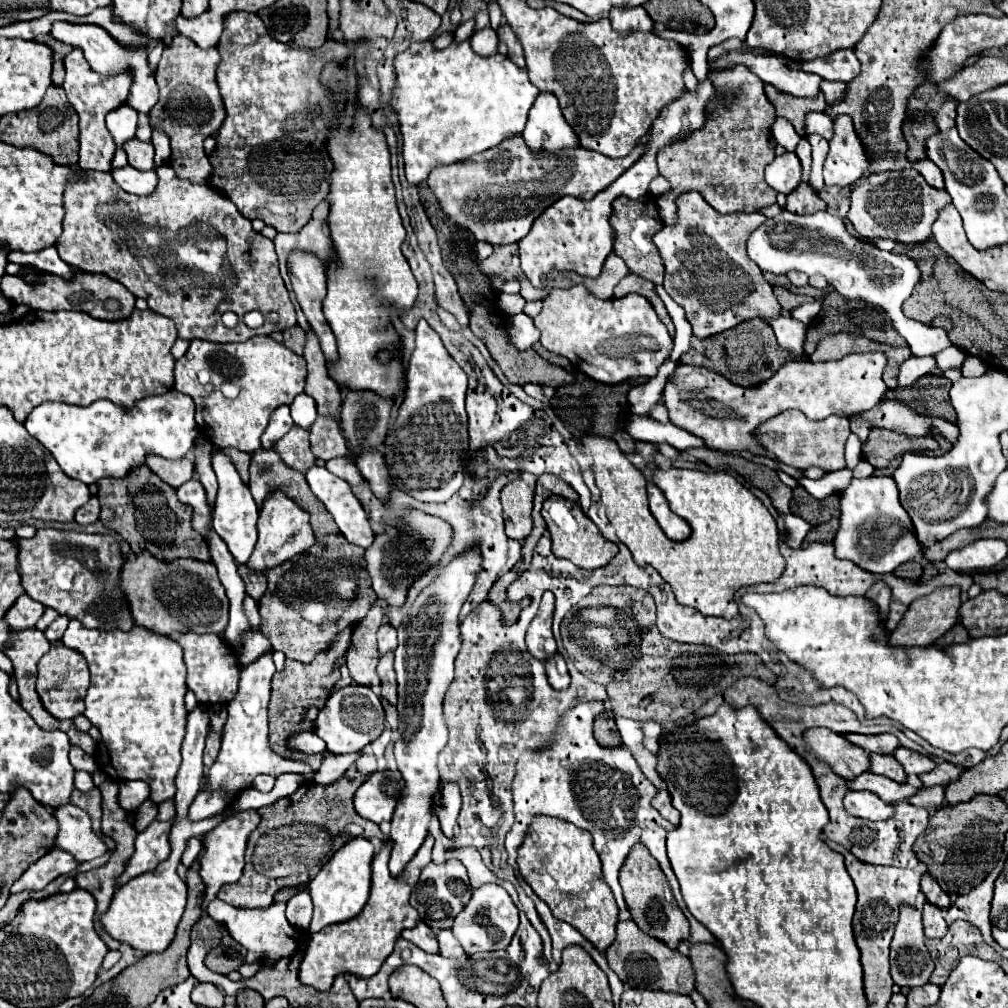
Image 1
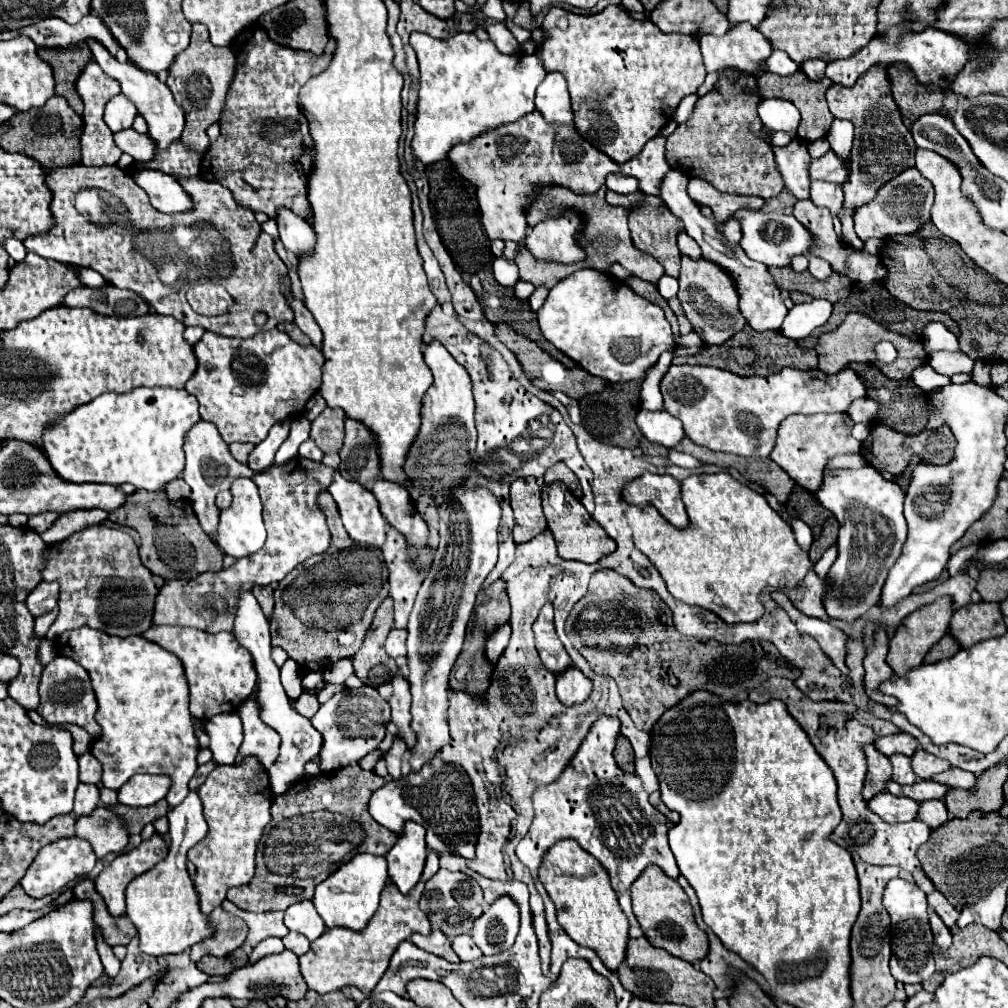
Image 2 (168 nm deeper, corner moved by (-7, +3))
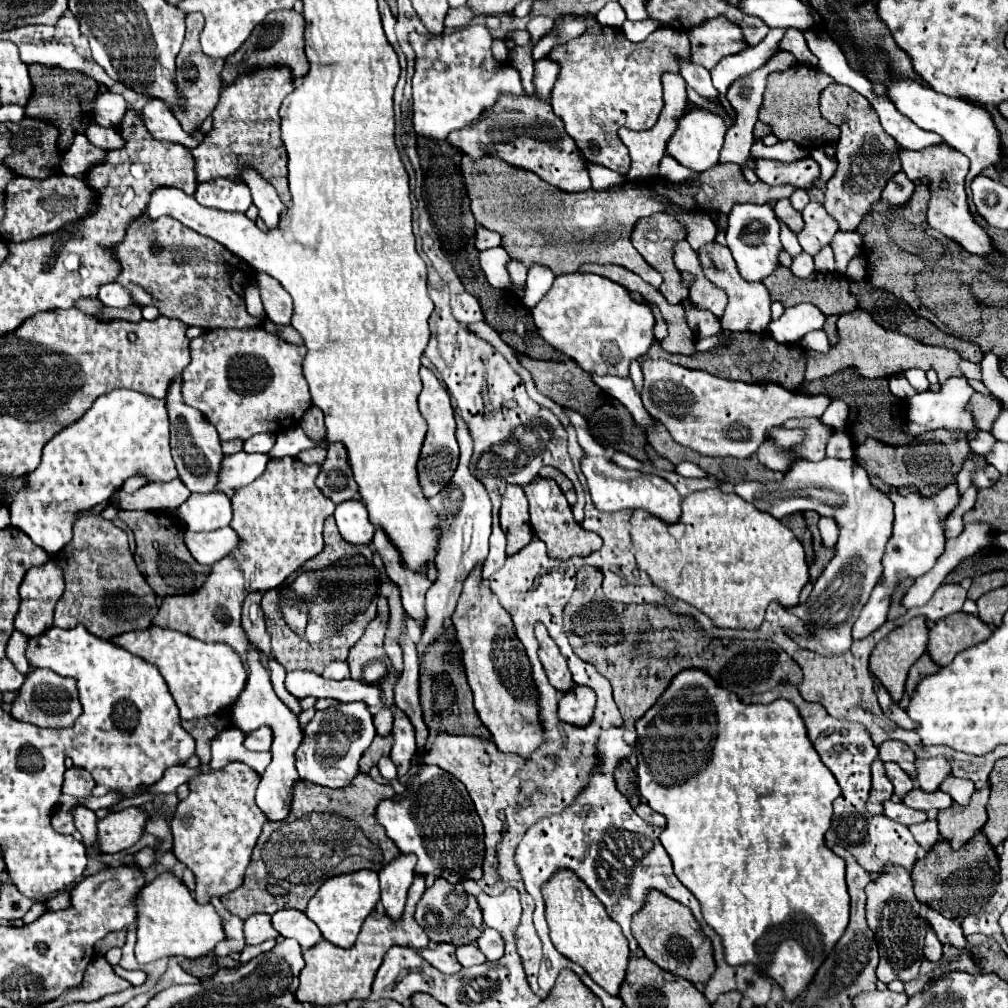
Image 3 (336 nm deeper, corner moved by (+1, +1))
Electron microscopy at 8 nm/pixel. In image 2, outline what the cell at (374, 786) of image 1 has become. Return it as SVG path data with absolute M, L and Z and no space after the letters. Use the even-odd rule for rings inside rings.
M439 754L420 771L406 775L404 783L388 781L384 787L374 791L370 799L370 815L396 835L404 831L406 821L418 821L426 827L426 847L438 855L454 853L466 859L476 857L474 849L480 823L470 777L460 765L444 763Z

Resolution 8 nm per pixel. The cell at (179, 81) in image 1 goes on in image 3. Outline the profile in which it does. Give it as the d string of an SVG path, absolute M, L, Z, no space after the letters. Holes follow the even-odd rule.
M190 13L186 15L186 39L182 45L182 51L176 57L176 85L180 95L184 97L184 107L172 107L174 117L180 121L182 129L186 133L196 133L196 127L200 127L200 123L212 113L216 99L224 87L222 83L222 67L224 67L224 59L214 59L204 55L204 51L200 51L200 33L204 27L204 15L202 13Z

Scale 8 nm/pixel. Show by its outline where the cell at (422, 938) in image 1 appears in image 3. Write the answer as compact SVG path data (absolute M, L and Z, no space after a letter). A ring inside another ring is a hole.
M438 943L434 949L426 947L426 949L418 949L416 953L420 957L424 957L430 965L434 965L436 969L440 969L442 973L458 973L462 969L462 965L456 961L456 955L454 955L456 947L454 945L448 945L448 943Z

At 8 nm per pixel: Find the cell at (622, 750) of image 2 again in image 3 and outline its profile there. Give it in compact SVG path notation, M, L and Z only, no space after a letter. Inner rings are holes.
M626 759L620 761L620 765L614 771L614 779L616 785L620 789L620 793L624 793L628 797L628 801L633 808L640 804L640 795L638 787L636 787L636 771L630 767L630 763Z

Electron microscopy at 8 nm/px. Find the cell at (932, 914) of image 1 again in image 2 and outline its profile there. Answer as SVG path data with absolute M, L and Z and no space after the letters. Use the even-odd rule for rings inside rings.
M932 913L932 917L930 917L930 927L934 933L934 943L940 949L948 949L948 945L952 943L952 935L950 935L950 929L944 925L944 921L936 913Z

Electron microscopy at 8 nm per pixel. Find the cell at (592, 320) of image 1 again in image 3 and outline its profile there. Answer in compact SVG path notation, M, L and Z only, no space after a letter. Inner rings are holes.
M564 273L532 309L542 339L574 359L590 375L628 375L628 365L646 355L654 343L652 309L630 299L628 289L592 273Z

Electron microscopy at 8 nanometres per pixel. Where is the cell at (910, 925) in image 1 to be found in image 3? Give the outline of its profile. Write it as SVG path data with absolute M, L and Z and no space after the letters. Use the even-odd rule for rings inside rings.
M892 867L892 871L884 871L878 879L874 879L872 883L868 883L866 887L866 919L868 925L872 927L872 931L876 931L876 943L880 949L880 965L876 969L876 975L882 983L892 983L892 981L914 981L920 975L920 965L924 961L924 935L928 931L928 921L922 917L922 909L920 909L920 901L916 899L914 891L912 891L912 879L910 879L910 871L904 871L900 867Z

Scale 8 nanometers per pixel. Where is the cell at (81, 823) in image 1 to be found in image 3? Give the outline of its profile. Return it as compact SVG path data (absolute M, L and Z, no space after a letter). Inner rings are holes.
M128 807L122 811L108 813L98 821L96 851L100 853L118 853L132 847L144 829L146 813L138 807Z

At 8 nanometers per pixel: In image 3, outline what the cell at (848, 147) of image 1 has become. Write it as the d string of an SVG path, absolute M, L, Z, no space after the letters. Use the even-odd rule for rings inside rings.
M804 157L792 163L756 159L756 175L768 185L794 185L810 189L820 179L820 165L812 157Z

